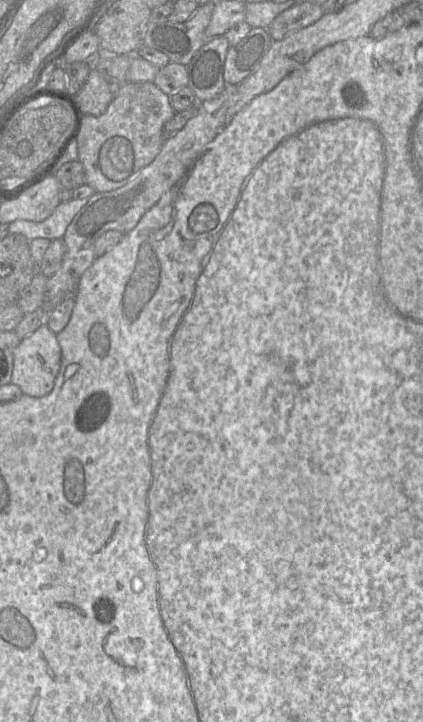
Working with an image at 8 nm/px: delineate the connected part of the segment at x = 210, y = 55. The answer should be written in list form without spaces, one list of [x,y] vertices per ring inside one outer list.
[[[224,36],[211,38],[186,65],[187,87],[193,92],[198,102],[216,98],[225,88],[223,71],[229,47]]]

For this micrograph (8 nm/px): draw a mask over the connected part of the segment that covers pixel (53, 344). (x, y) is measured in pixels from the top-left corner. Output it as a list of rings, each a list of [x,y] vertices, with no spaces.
[[[42,325],[22,339],[14,349],[11,383],[17,385],[24,395],[31,397],[46,396],[54,387],[60,365],[61,348],[57,336],[47,325]]]

